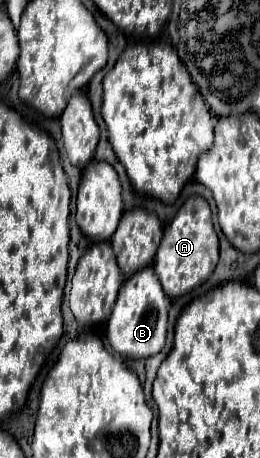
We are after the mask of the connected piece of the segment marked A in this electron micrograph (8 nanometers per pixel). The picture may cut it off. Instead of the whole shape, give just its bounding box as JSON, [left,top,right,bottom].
[154,194,218,298]

